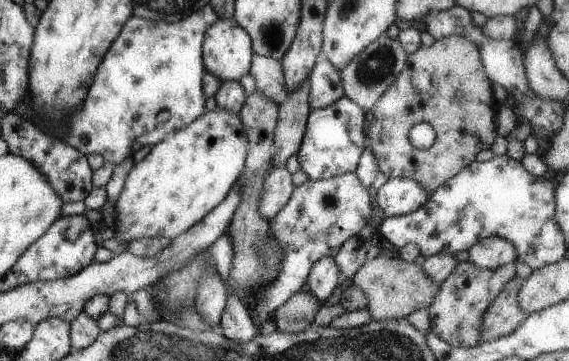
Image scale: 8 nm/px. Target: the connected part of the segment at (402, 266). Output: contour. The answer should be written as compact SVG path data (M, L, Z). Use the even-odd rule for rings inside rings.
M376 256L369 259L353 275L350 283L363 289L367 295L370 315L373 320L406 318L416 309L429 308L435 301L441 285L435 283L422 266L416 262Z

